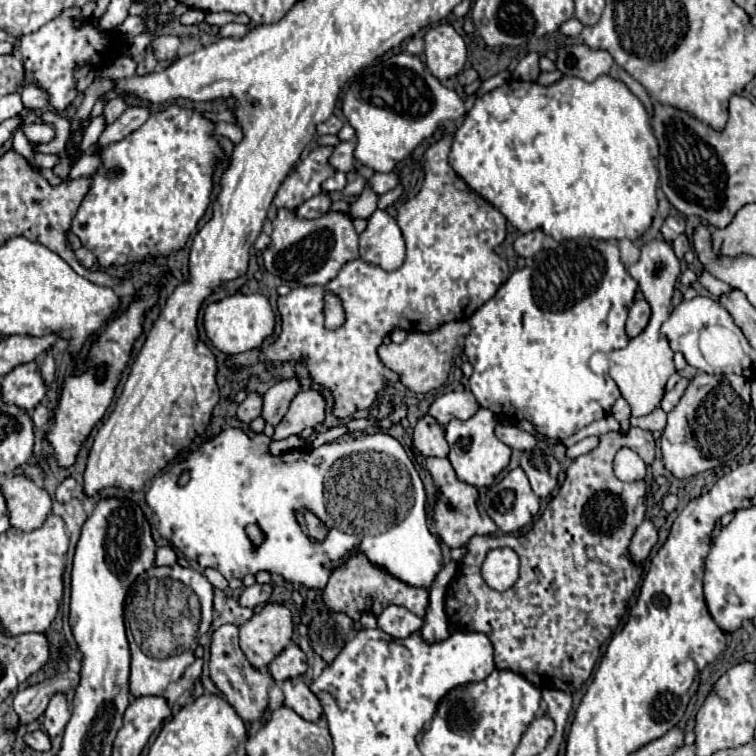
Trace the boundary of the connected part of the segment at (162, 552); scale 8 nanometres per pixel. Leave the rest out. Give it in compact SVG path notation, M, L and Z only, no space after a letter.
M163 545L157 549L157 559L155 565L173 565L177 561L177 553L171 545Z

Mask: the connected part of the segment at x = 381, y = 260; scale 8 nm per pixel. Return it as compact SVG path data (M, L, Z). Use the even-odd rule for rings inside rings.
M377 209L367 223L367 229L359 235L359 251L365 263L377 265L385 271L395 271L403 265L405 241L395 219Z

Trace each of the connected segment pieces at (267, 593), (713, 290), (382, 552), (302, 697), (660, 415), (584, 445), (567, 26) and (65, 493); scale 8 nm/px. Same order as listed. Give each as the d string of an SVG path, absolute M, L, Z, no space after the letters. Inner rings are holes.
M255 583L253 587L245 587L245 591L239 597L239 603L243 607L251 607L253 609L253 607L265 605L271 599L271 593L273 593L271 585L259 585L259 583Z
M707 271L701 273L699 281L701 281L701 285L703 285L713 297L721 297L721 295L727 295L727 293L733 291L733 287L729 287L729 285L723 283L723 281L719 281L717 277L713 277L713 275L707 273Z
M231 427L203 441L197 449L187 449L177 463L167 465L159 475L155 475L147 491L147 505L159 517L161 537L165 537L179 553L183 553L193 563L199 563L203 569L217 569L227 581L243 579L247 573L255 575L259 571L267 571L281 575L285 581L301 583L309 589L325 589L333 569L339 567L345 557L367 553L371 561L375 561L375 565L383 565L401 581L407 581L407 585L419 585L427 589L431 587L435 575L443 567L441 547L439 541L435 541L435 537L431 537L431 533L427 531L427 497L423 483L397 439L387 433L373 433L351 441L323 443L321 447L311 451L295 449L283 455L271 455L271 443L273 439L263 433L245 433L239 427ZM343 445L361 445L363 453L349 453L345 457L347 449ZM391 457L401 465L395 465ZM323 461L327 461L327 469L331 467L325 479ZM185 471L189 473L189 483L185 487L179 487L177 479ZM295 509L315 511L315 515L327 525L327 529L331 529L325 541L313 541L301 531L295 519ZM341 513L349 513L349 519L345 519L347 523L341 523ZM249 523L259 525L259 529L263 531L265 539L261 547L255 547L253 541L245 535L245 525Z
M299 677L287 679L283 683L283 693L285 693L285 705L291 707L303 719L319 721L323 717L323 707L319 699Z
M659 407L653 413L649 413L647 417L639 417L635 421L631 419L631 423L635 423L641 429L647 429L647 431L663 431L667 425L667 413Z
M587 437L587 439L583 439L583 441L579 441L579 443L571 445L571 447L567 447L567 457L569 457L569 459L575 459L575 457L579 457L579 455L591 451L591 449L595 449L597 443L599 443L599 441L597 441L595 437Z
M569 19L569 21L565 21L561 27L559 27L559 31L563 33L563 35L571 35L571 37L577 37L579 33L581 33L581 29L583 29L583 23L579 21L579 19Z
M67 477L67 479L57 487L57 491L55 491L57 501L59 501L59 503L67 503L67 501L71 501L71 489L73 489L73 487L75 487L75 479Z

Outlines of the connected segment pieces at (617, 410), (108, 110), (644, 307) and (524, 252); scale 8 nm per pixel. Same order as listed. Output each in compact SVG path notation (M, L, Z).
M619 397L611 409L611 415L621 423L621 431L627 431L629 429L629 417L631 417L631 411L629 411L629 405L627 401L623 401L623 397Z
M113 97L111 101L107 101L107 105L105 105L105 109L103 109L105 125L111 125L125 109L127 109L127 105L125 105L125 99L123 99L123 97Z
M641 299L641 301L635 301L635 303L631 305L631 309L629 309L627 335L629 335L631 339L637 337L637 335L645 329L649 317L651 317L651 309L649 309L649 305L647 305L643 299Z
M531 231L531 233L525 233L525 235L519 235L513 243L515 251L521 255L521 257L533 257L539 249L541 249L541 243L545 239L545 233L543 231Z

